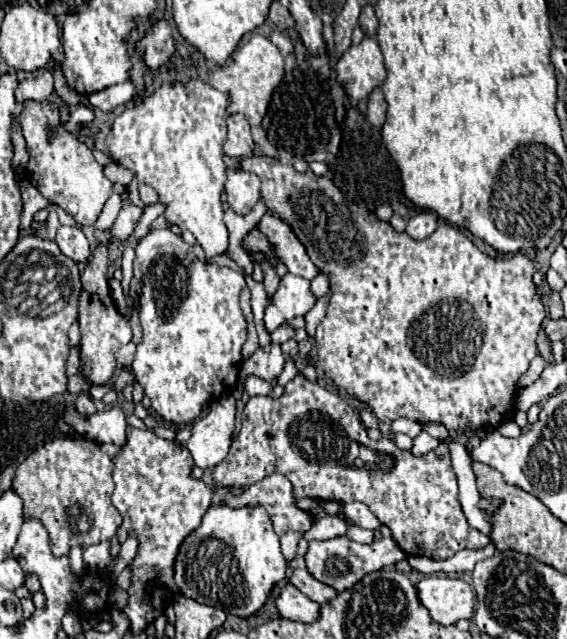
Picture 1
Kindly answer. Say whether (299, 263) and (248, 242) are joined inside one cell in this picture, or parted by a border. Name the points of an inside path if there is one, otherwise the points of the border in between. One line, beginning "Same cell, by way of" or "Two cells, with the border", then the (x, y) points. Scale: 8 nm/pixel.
Two cells, with the border (256, 228), (261, 233), (263, 233), (263, 235), (267, 238), (267, 241), (273, 246), (273, 255), (277, 258), (278, 262)

